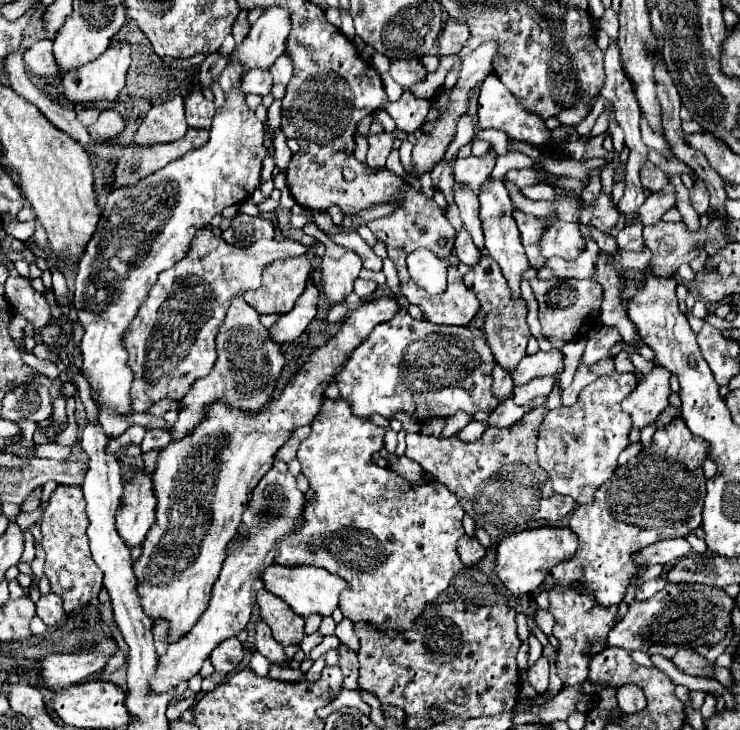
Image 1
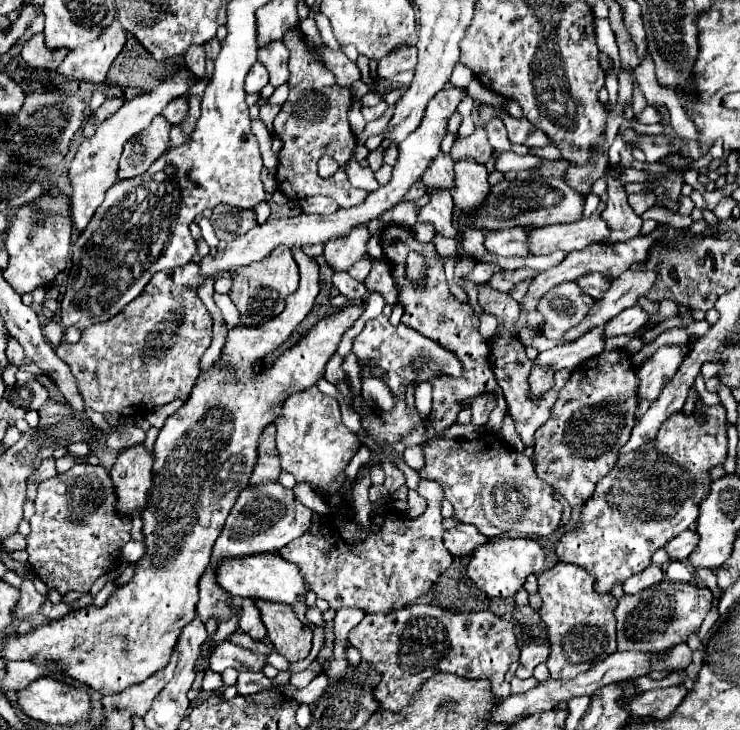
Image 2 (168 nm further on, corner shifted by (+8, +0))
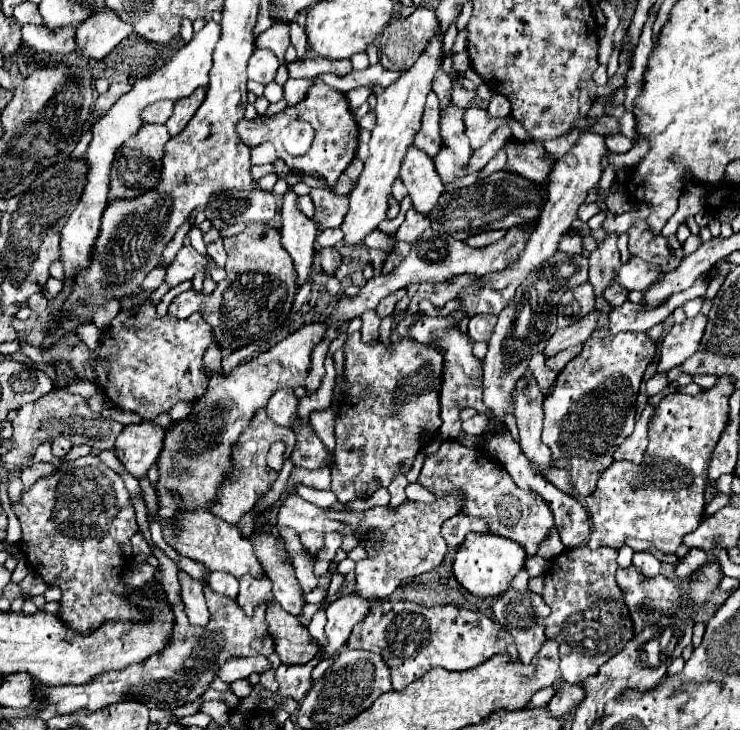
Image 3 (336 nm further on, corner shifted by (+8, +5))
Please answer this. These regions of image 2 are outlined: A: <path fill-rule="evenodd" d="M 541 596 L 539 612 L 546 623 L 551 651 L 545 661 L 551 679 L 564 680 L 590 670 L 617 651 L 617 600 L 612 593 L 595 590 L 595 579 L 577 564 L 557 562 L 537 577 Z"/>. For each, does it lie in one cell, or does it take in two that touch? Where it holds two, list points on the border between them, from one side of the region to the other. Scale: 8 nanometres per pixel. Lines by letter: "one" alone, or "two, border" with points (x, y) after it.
A: one

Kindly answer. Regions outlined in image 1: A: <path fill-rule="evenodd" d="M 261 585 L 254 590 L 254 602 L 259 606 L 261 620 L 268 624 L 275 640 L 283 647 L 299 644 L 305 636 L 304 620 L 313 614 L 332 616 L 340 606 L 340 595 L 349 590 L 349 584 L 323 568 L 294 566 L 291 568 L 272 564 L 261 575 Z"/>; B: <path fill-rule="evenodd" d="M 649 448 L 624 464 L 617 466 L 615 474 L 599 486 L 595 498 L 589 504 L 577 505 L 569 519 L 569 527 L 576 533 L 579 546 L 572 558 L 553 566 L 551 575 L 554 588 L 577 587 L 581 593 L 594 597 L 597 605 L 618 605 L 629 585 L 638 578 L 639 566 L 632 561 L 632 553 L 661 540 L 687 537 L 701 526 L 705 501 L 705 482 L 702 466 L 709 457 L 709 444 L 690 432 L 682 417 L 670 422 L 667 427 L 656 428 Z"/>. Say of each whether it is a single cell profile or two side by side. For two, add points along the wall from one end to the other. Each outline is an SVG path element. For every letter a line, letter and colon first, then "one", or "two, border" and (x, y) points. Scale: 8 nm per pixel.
A: two, border (260, 585), (281, 597), (304, 619)
B: one

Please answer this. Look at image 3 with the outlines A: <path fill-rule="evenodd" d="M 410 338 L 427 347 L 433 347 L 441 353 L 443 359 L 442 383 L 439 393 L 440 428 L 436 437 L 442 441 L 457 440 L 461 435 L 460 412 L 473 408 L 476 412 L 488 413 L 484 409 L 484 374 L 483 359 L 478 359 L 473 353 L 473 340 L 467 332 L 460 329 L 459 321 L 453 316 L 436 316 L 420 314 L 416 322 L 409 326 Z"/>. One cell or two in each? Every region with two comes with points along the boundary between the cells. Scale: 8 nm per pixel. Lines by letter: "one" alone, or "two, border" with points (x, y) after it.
A: one

